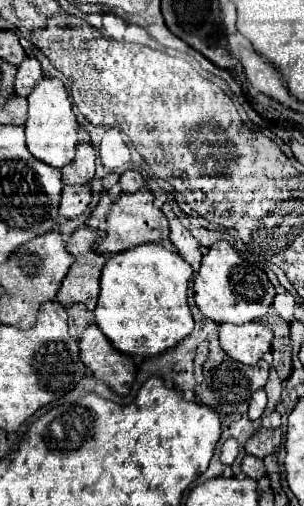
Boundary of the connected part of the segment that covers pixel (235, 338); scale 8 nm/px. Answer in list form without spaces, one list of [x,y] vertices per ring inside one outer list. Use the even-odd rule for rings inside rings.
[[[251,321],[243,325],[221,323],[219,341],[225,353],[229,353],[235,361],[255,365],[263,357],[263,353],[271,349],[273,331],[259,321]]]

